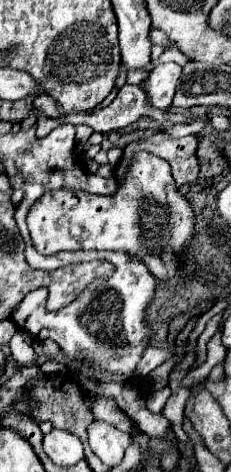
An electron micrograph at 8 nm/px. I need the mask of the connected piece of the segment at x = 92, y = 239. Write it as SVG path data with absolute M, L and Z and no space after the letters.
M138 152L136 160L124 174L124 180L118 182L114 196L94 196L70 190L46 192L28 214L28 230L40 254L56 254L62 250L122 250L138 256L148 266L152 276L174 286L178 280L176 274L180 268L180 252L194 234L194 210L190 202L182 194L178 194L168 162L156 158L154 154Z

